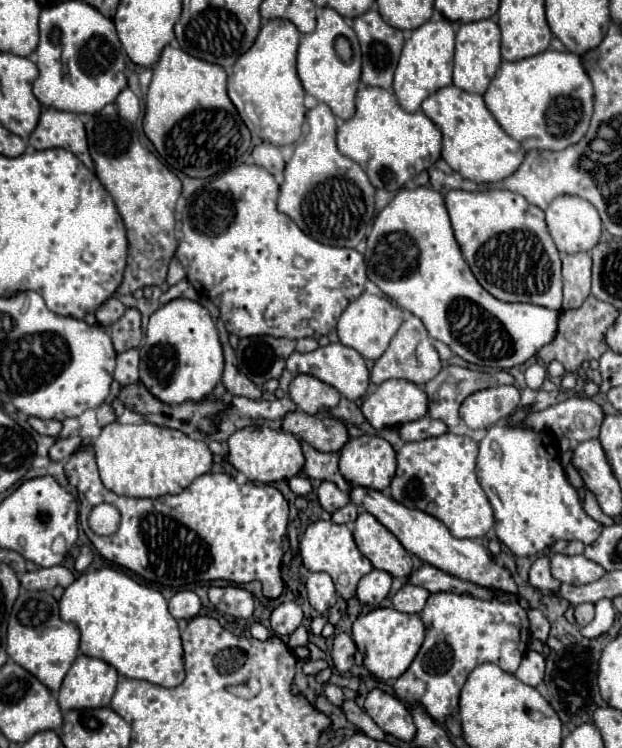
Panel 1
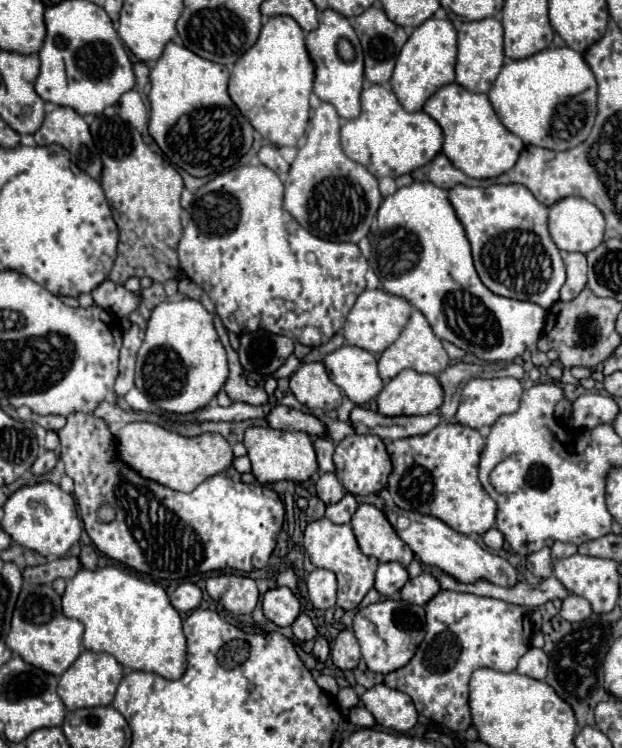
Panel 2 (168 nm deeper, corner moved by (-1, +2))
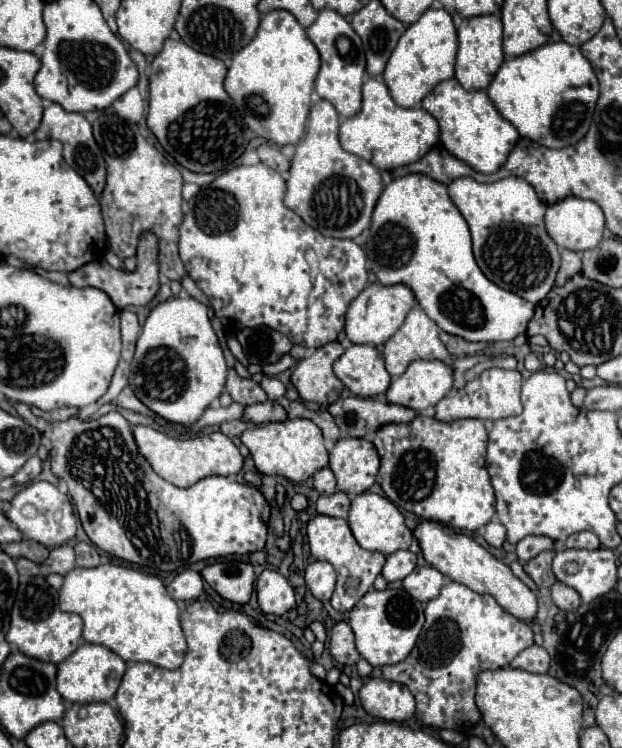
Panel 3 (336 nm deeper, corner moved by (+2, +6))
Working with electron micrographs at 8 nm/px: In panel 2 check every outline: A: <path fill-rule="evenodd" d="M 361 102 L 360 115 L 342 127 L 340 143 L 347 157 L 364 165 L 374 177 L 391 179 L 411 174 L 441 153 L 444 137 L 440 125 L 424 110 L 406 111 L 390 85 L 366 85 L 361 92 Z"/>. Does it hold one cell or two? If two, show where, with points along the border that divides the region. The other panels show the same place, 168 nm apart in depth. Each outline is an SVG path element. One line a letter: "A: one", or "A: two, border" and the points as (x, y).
A: one

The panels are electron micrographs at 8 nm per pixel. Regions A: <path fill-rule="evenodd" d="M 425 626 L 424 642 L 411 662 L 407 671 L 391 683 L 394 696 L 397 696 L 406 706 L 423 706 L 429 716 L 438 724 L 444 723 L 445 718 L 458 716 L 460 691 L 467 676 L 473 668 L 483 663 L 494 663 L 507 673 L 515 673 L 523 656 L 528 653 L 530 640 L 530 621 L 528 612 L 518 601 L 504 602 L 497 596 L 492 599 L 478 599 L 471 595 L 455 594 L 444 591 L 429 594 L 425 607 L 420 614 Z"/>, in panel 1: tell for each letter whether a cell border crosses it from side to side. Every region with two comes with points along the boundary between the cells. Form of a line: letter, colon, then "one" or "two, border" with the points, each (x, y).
A: one

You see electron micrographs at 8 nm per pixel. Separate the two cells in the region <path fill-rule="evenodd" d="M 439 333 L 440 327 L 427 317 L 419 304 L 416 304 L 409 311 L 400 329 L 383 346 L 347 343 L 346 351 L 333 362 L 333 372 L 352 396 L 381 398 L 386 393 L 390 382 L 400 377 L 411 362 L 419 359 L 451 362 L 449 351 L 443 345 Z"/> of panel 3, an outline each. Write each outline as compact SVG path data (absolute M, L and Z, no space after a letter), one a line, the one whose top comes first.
M416 304L416 306L409 311L400 329L381 346L385 369L392 380L395 380L396 377L400 377L411 362L418 361L419 359L425 361L436 360L451 362L449 351L447 351L447 348L443 345L439 333L440 327L435 324L435 321L427 317L427 314L425 314L425 311L421 309L419 304Z
M347 343L345 348L333 362L333 372L344 388L356 397L383 397L392 378L385 369L381 347Z

